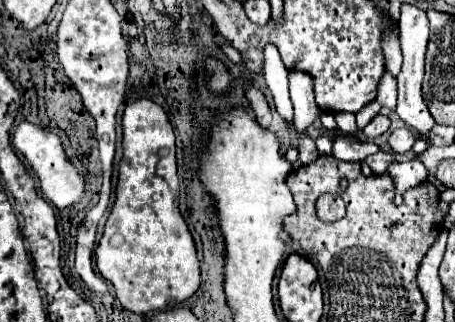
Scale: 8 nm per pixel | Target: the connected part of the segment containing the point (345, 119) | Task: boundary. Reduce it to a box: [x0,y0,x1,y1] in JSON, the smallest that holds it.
[334,113,356,133]

